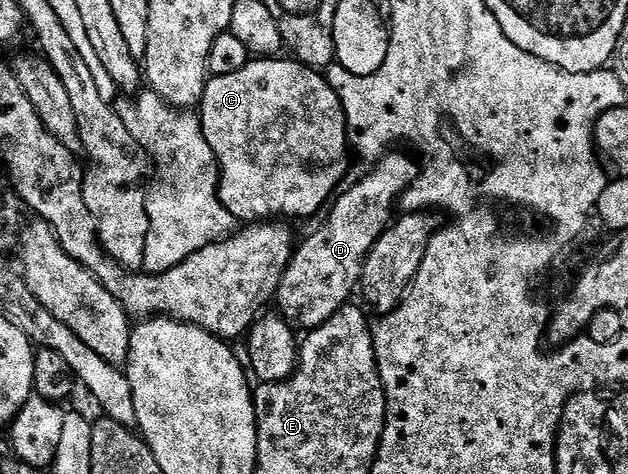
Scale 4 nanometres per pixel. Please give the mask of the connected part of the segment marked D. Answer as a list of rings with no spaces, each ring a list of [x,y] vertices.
[[[395,152],[384,153],[376,161],[380,162],[352,190],[344,189],[334,199],[333,205],[326,211],[328,214],[327,219],[323,222],[323,227],[316,234],[309,235],[304,242],[302,239],[298,243],[295,253],[291,255],[291,263],[287,265],[279,281],[277,303],[279,302],[278,313],[296,327],[314,328],[320,326],[325,320],[329,320],[329,316],[333,316],[342,306],[346,306],[352,301],[351,293],[356,293],[363,265],[373,248],[373,244],[391,225],[393,215],[396,213],[396,211],[394,212],[395,206],[397,210],[403,193],[410,188],[411,181],[415,179],[417,173],[416,163],[414,166],[405,155],[391,153]]]

